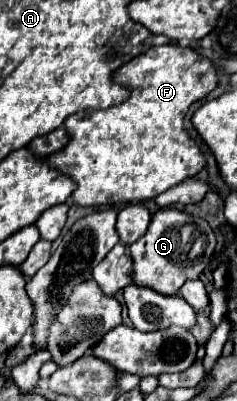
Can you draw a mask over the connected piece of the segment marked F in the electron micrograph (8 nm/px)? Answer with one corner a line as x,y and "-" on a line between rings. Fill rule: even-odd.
174,43
158,47
154,45
142,57
134,57
130,63
120,67
114,77
118,83
130,87
130,99
124,105
116,105
106,111
82,111
70,115
66,119
70,145
52,157
46,157
54,169
76,181
78,189
72,193
72,201
80,207
148,201
184,179
198,175
206,165
206,157
202,155
200,147
184,129
184,117
192,103
204,99
218,87
218,71
210,59
204,59
194,49
184,49

